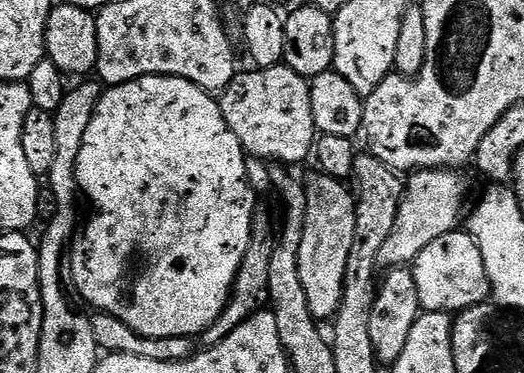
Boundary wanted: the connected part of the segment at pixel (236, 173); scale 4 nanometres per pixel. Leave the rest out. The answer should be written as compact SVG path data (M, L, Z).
M141 77L138 81L129 81L123 85L111 85L103 92L100 103L96 107L96 115L92 115L92 123L88 123L88 131L84 135L84 147L78 156L76 175L79 190L90 200L94 214L90 222L81 226L72 246L72 279L76 279L76 287L87 306L100 313L107 313L120 319L132 331L142 337L193 337L197 338L224 311L230 301L230 293L234 289L234 280L238 274L240 263L244 259L244 251L248 249L252 219L256 208L256 194L249 187L246 178L245 163L247 152L242 148L240 139L232 135L228 123L224 123L222 106L211 94L205 93L196 83L183 77Z

